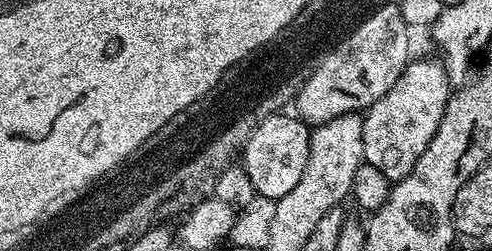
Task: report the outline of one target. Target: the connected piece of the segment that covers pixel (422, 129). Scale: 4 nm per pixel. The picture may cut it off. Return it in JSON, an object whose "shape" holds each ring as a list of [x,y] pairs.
{"shape":[[[415,57],[404,68],[400,80],[396,80],[396,84],[392,84],[392,88],[365,111],[362,122],[364,162],[374,165],[391,183],[408,176],[420,156],[424,156],[428,144],[432,144],[432,136],[436,136],[440,128],[451,96],[452,83],[441,61],[437,57]]]}

